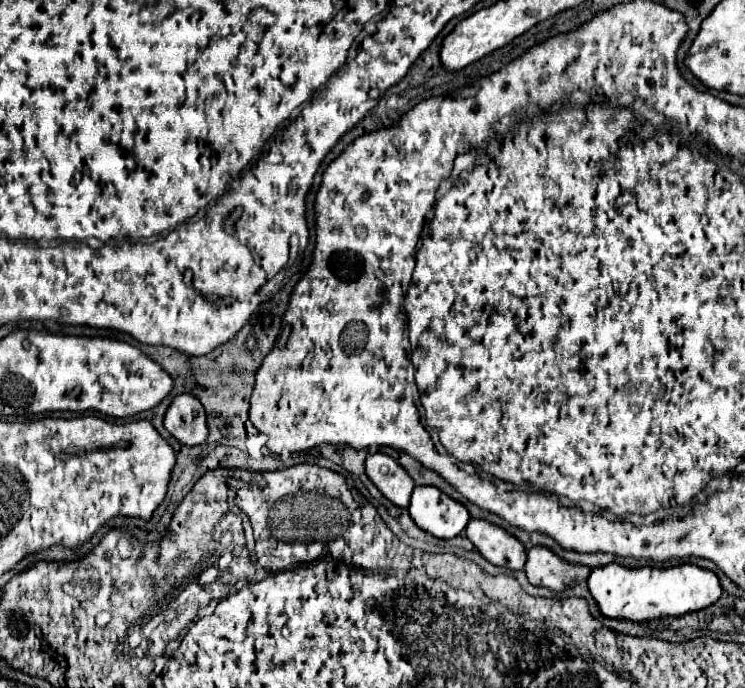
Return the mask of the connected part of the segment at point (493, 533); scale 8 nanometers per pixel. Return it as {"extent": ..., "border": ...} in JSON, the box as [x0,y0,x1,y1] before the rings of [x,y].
{"extent":[464,519,526,569],"border":[[[470,519],[464,529],[466,537],[478,549],[478,553],[492,565],[504,565],[510,569],[522,569],[526,563],[524,545],[498,525],[484,519]]]}

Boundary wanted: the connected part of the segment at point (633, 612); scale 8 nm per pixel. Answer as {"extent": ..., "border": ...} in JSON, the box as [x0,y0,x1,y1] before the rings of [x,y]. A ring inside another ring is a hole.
{"extent":[586,563,722,623],"border":[[[610,563],[592,569],[586,583],[604,617],[626,619],[634,623],[694,613],[704,607],[710,607],[722,595],[718,577],[712,571],[700,569],[696,565],[676,565],[666,569],[656,569],[656,567],[632,569],[618,563]]]}

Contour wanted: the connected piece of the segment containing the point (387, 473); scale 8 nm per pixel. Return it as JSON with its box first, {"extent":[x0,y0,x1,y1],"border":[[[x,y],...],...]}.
{"extent":[366,453,414,507],"border":[[[372,453],[366,457],[366,475],[394,505],[408,507],[410,493],[414,489],[412,477],[384,453]]]}

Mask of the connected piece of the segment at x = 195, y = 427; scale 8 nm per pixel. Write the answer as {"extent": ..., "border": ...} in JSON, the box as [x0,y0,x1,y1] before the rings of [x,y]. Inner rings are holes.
{"extent":[164,393,208,447],"border":[[[188,393],[174,397],[164,415],[164,427],[170,431],[170,435],[188,447],[200,445],[208,437],[204,407],[196,397]]]}

